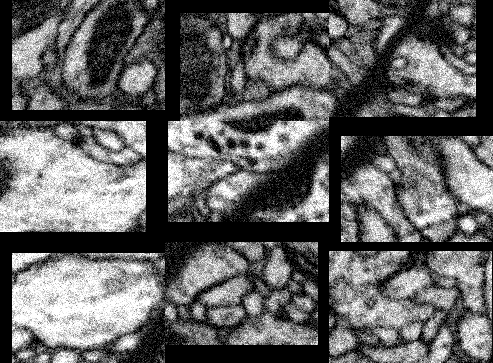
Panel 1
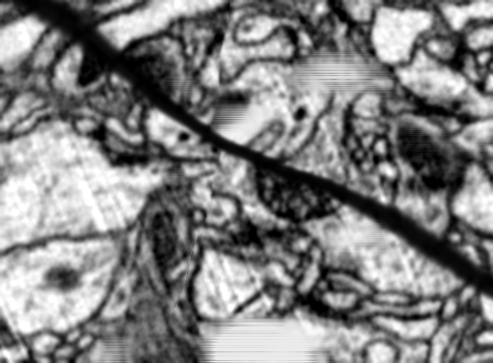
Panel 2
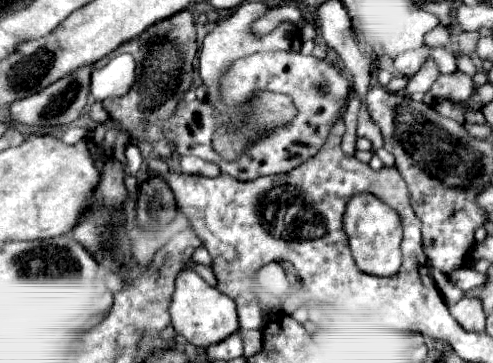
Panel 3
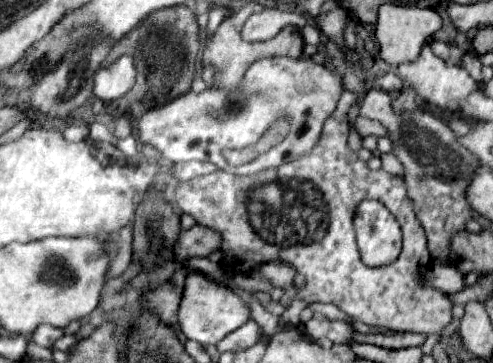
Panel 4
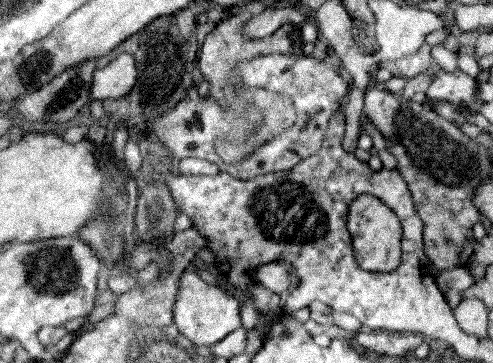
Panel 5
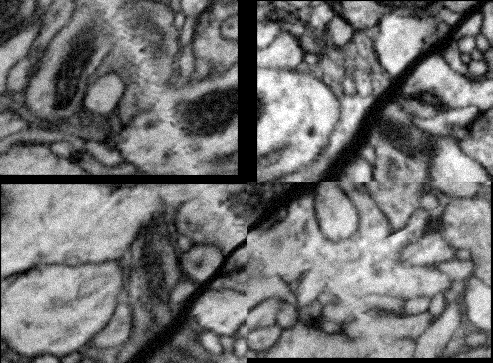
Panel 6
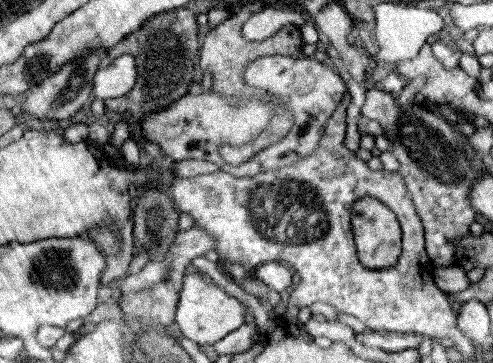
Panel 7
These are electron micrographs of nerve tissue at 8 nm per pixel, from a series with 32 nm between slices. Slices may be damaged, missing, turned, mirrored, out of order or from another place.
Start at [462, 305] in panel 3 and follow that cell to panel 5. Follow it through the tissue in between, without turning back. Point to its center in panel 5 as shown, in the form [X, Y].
[471, 314]

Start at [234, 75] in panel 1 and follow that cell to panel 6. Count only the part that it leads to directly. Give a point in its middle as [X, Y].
[186, 63]

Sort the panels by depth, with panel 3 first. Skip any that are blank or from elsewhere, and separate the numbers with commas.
3, 5, 7, 4, 2, 6, 1

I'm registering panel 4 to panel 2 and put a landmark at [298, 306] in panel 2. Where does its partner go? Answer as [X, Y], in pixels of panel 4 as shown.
[286, 334]

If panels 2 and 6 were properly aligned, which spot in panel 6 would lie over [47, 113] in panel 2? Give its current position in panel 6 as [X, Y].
[21, 138]

